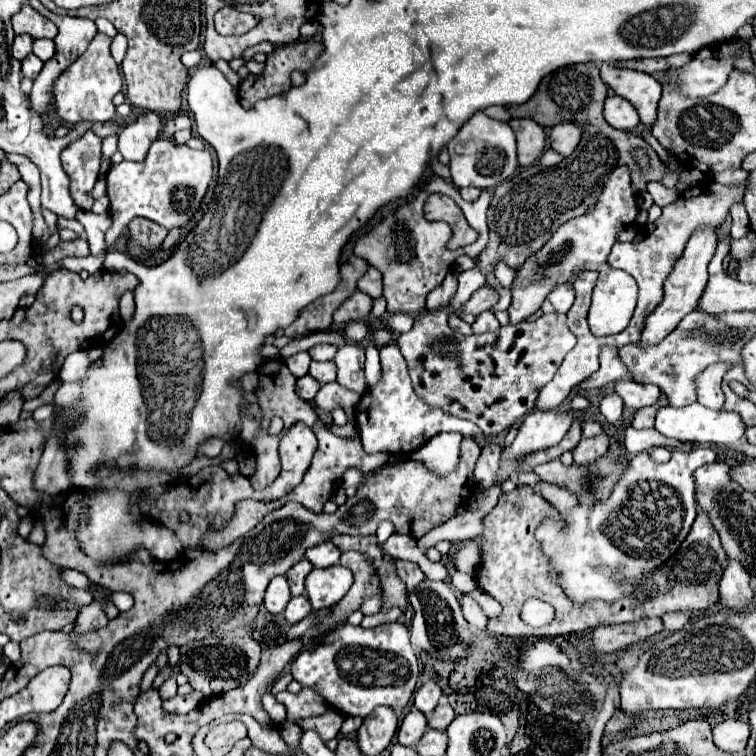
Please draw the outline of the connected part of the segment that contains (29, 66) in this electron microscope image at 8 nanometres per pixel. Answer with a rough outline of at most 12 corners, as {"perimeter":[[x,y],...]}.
{"perimeter":[[30,53],[22,61],[22,73],[34,79],[42,61]]}

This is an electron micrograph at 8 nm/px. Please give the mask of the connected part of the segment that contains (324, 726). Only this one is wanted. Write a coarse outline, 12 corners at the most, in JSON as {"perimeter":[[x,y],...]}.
{"perimeter":[[328,707],[324,715],[298,725],[326,743],[338,735],[344,715]]}

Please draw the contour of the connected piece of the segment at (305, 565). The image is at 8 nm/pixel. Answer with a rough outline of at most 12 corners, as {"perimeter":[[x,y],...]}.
{"perimeter":[[302,559],[286,577],[292,595],[304,595],[304,579],[312,563]]}

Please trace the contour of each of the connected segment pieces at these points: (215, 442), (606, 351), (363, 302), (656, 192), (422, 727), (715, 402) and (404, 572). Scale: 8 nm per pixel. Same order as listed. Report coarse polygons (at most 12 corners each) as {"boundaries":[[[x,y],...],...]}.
{"boundaries":[[[210,438],[201,446],[201,455],[211,458],[221,453],[225,441]],[[602,347],[600,367],[574,393],[600,389],[634,377],[616,347]],[[356,291],[334,313],[334,323],[360,321],[370,315],[372,299]],[[648,183],[646,191],[660,207],[678,199],[676,189],[666,189],[662,183]],[[418,709],[404,717],[398,743],[414,747],[426,733],[426,717]],[[716,363],[696,379],[698,403],[722,409],[720,389],[726,363]],[[396,559],[398,575],[412,591],[424,579],[412,561]]]}

